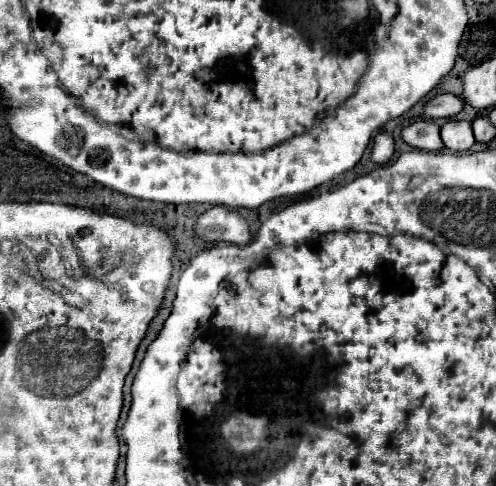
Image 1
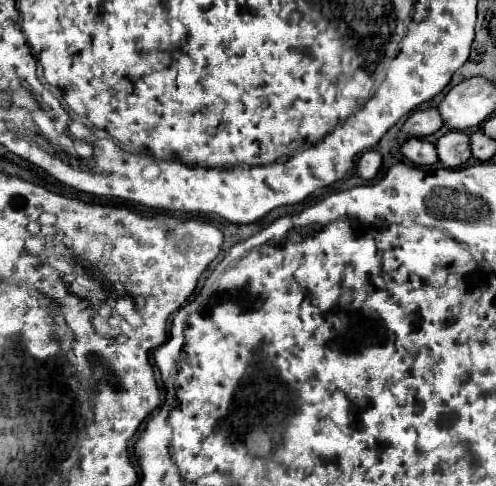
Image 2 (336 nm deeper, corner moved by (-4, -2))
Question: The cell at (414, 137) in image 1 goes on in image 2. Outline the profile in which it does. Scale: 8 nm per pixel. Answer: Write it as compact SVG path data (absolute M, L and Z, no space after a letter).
M408 138L402 144L402 154L412 160L414 164L436 164L438 162L438 152L434 144L430 144L424 138Z

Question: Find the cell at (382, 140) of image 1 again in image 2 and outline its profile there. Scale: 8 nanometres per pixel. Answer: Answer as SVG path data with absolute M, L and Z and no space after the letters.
M368 150L368 152L364 152L360 156L358 166L356 166L356 172L358 172L360 178L372 180L378 174L380 166L382 166L382 154L378 150Z

